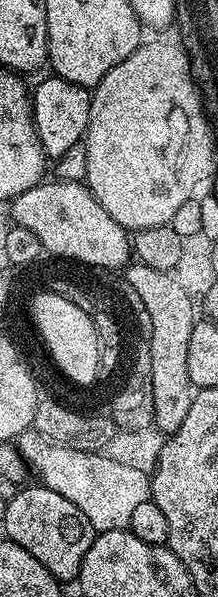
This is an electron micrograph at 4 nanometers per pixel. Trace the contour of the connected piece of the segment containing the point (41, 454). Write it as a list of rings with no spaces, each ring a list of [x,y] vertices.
[[[34,430],[22,432],[17,438],[17,447],[28,469],[39,475],[38,483],[49,490],[57,490],[61,498],[69,498],[69,502],[89,518],[89,526],[93,526],[96,533],[130,529],[136,506],[151,499],[150,475],[114,455],[69,450],[52,444],[49,438]]]

